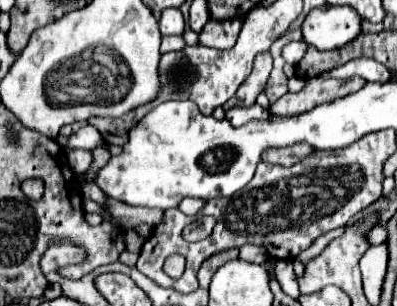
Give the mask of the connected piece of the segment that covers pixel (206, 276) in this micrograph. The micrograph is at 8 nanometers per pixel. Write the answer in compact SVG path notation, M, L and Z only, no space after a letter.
M227 249L227 251L223 251L223 253L213 255L211 259L207 259L207 261L201 265L199 273L197 273L199 287L201 287L201 289L207 289L207 287L209 287L209 281L211 281L211 277L213 277L213 273L215 273L223 263L227 263L227 261L231 261L231 259L237 259L237 255L239 255L239 249Z

